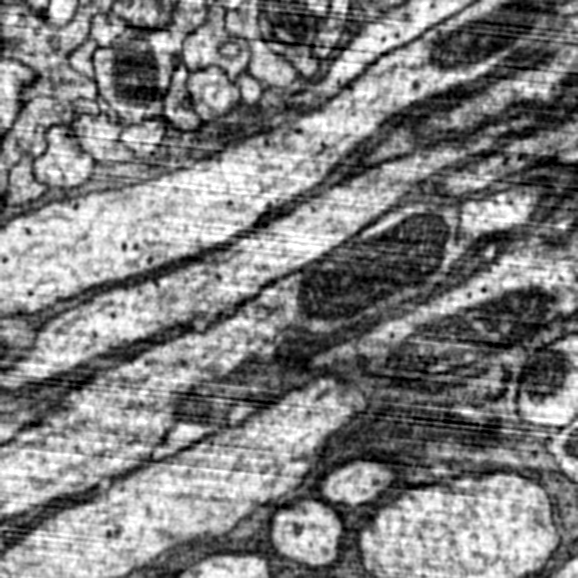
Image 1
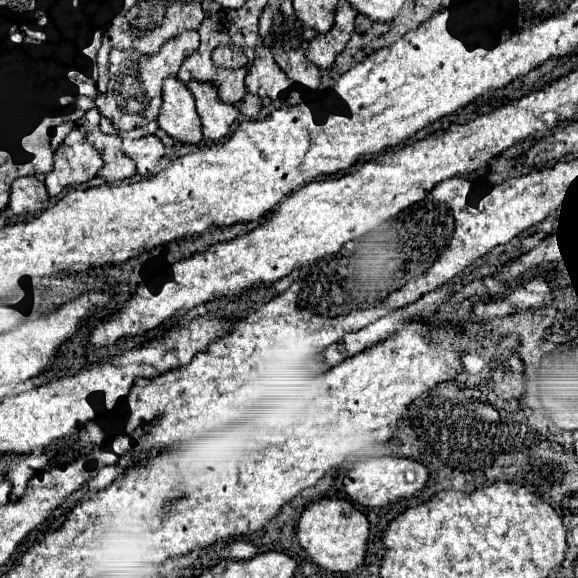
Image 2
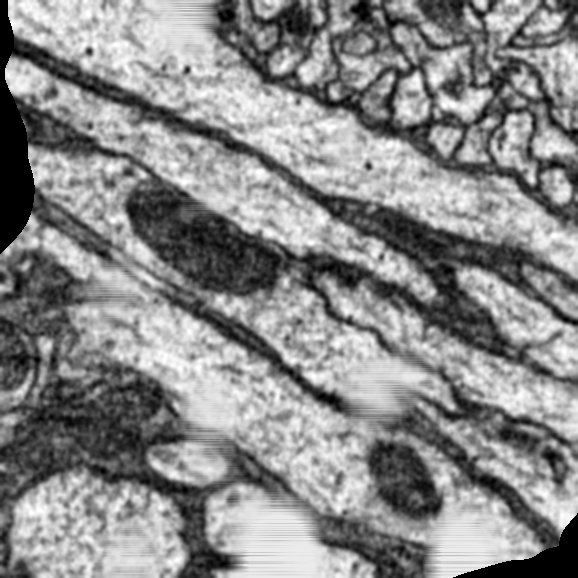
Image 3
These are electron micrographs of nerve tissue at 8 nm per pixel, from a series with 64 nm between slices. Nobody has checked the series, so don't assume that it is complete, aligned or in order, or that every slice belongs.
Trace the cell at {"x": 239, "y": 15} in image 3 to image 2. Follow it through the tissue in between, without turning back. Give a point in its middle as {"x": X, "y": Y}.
{"x": 324, "y": 48}

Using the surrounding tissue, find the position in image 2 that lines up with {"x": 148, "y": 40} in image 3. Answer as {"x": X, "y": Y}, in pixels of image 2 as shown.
{"x": 439, "y": 58}

